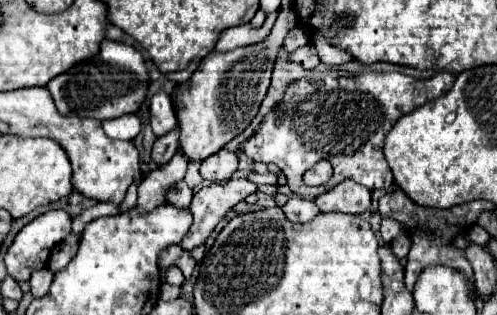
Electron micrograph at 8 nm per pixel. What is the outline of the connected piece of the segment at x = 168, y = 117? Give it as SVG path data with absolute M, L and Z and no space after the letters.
M162 90L156 92L150 100L150 124L152 124L152 130L156 136L162 136L176 126L172 98Z

